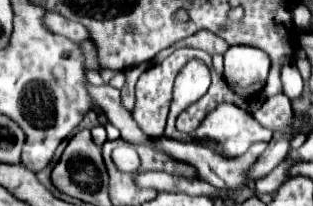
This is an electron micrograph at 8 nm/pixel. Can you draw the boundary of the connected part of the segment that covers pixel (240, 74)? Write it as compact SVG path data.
M230 47L224 53L224 79L240 95L258 95L270 71L270 57L254 47Z

